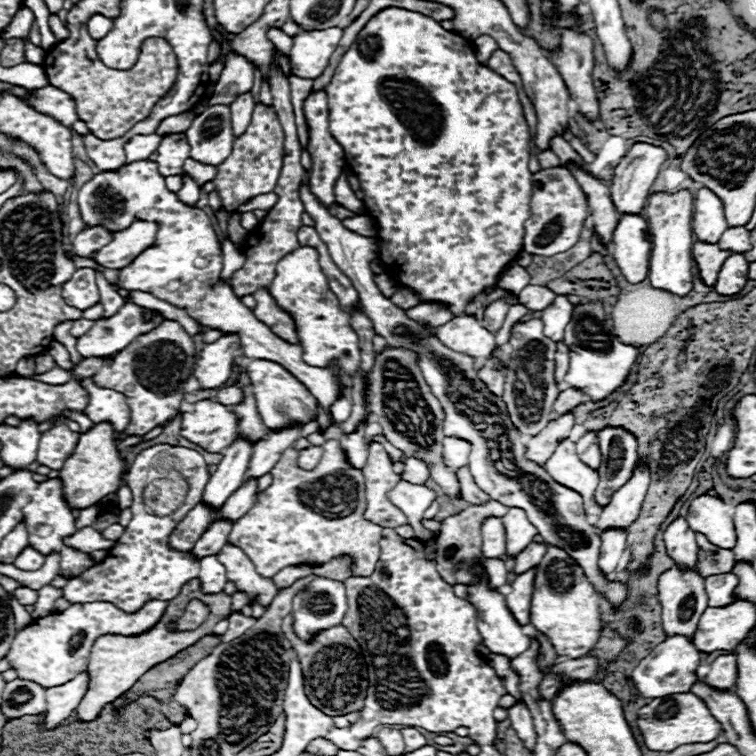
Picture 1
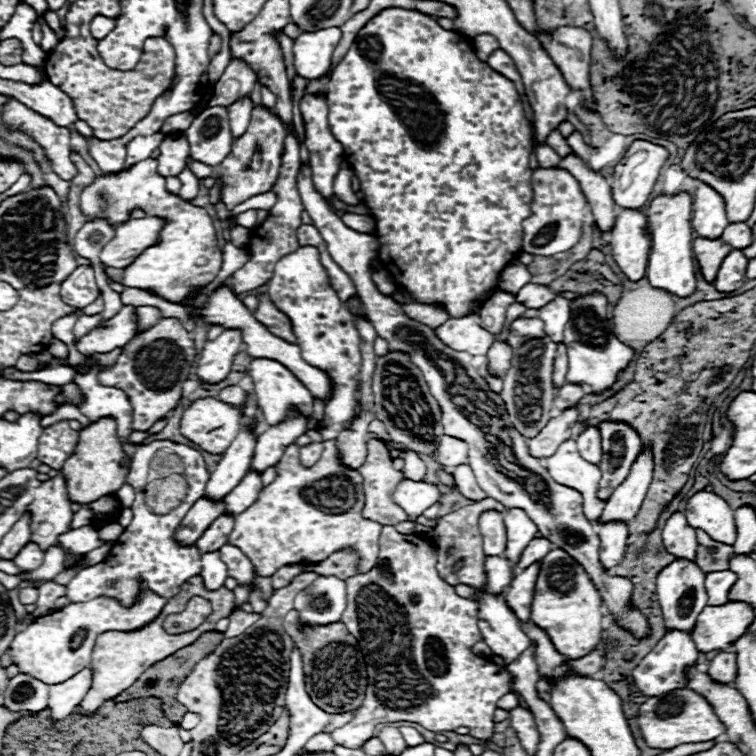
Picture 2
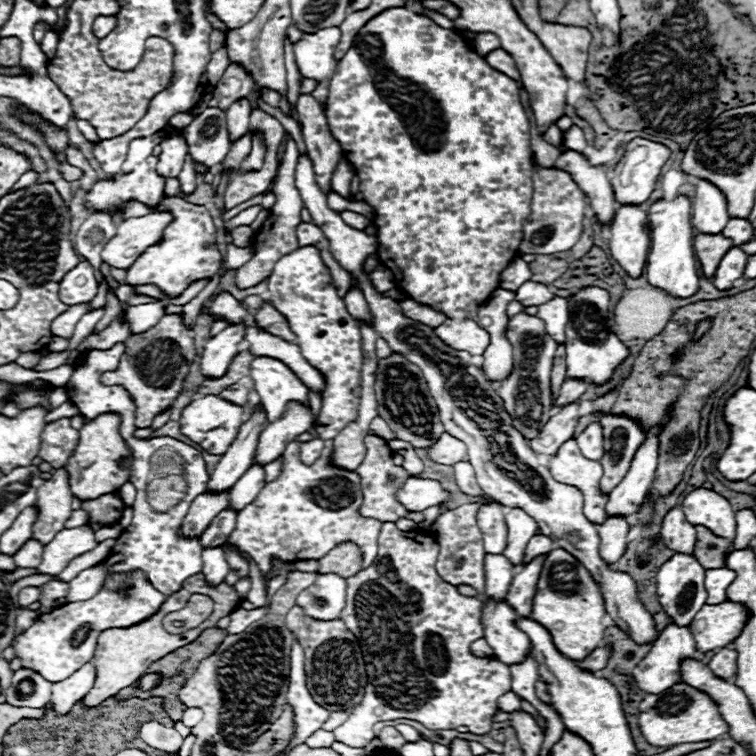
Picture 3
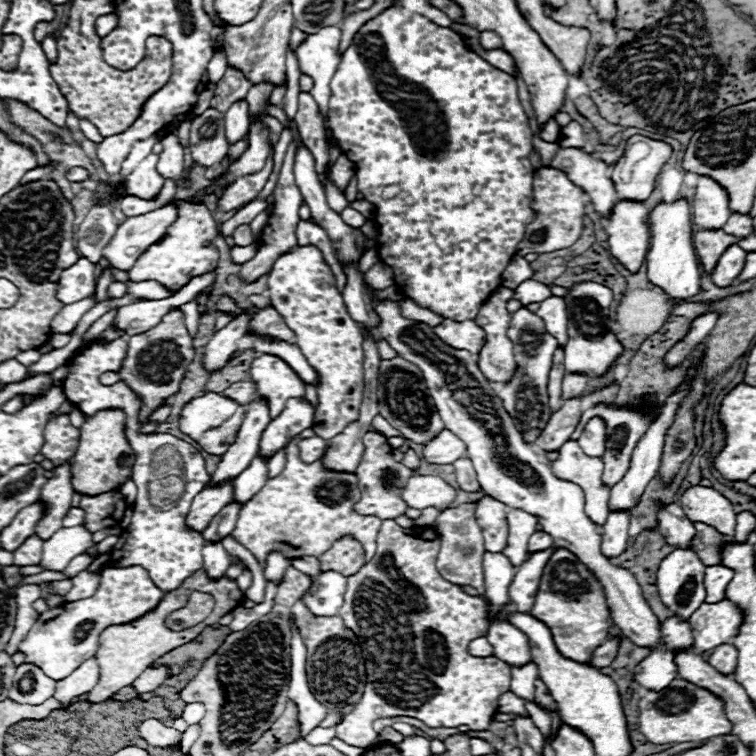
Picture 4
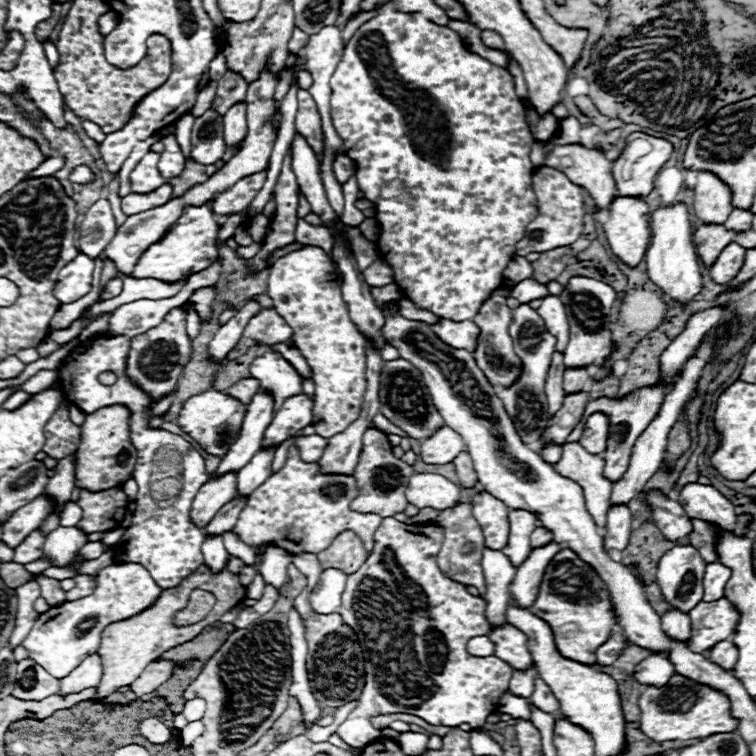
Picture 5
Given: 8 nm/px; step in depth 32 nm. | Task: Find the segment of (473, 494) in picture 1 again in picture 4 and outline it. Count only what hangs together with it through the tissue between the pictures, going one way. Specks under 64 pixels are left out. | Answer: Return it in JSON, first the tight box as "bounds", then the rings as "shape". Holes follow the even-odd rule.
{"bounds":[454,458,478,492],"shape":[[[460,458],[454,462],[454,470],[456,470],[456,478],[458,478],[458,486],[466,492],[476,492],[478,490],[478,480],[476,480],[476,472],[472,468],[470,458]]]}

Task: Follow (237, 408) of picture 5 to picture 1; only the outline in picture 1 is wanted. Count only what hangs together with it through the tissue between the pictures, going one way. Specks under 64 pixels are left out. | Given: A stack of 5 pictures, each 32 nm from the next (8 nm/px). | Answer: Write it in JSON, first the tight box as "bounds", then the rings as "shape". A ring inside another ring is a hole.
{"bounds":[182,400,238,452],"shape":[[[200,400],[182,414],[182,436],[208,452],[222,452],[238,436],[238,416],[216,400]]]}

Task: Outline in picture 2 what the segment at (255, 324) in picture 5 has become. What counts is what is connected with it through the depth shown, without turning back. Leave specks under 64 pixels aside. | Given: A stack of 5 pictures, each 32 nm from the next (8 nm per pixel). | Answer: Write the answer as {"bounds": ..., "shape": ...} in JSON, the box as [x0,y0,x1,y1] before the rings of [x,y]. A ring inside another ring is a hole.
{"bounds":[254,296,296,344],"shape":[[[260,296],[260,306],[254,312],[256,320],[260,320],[260,324],[264,324],[274,336],[280,336],[282,340],[290,340],[292,344],[296,344],[296,336],[292,332],[292,324],[288,320],[286,314],[282,314],[268,298]]]}

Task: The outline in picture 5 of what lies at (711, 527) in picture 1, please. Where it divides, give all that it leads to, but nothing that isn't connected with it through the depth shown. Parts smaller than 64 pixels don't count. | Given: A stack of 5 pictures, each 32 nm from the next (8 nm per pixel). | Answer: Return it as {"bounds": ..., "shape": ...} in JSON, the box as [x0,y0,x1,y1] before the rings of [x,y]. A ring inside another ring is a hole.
{"bounds":[678,482,738,530],"shape":[[[688,482],[678,494],[678,502],[684,504],[684,510],[690,518],[698,518],[708,524],[718,524],[726,530],[734,530],[738,518],[734,506],[716,488],[698,482]]]}

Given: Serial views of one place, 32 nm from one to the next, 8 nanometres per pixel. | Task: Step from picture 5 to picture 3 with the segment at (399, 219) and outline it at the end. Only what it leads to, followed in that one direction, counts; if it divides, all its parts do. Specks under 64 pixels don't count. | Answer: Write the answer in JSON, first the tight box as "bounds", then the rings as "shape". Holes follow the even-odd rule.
{"bounds":[328,8,532,318],"shape":[[[388,8],[368,20],[364,28],[356,34],[352,46],[338,62],[336,74],[330,82],[330,96],[328,96],[328,126],[332,136],[344,148],[344,156],[356,168],[356,176],[360,178],[360,194],[362,200],[368,202],[374,210],[374,224],[376,224],[376,238],[378,238],[378,260],[388,266],[394,274],[396,286],[408,294],[414,302],[430,306],[448,318],[474,318],[478,314],[480,304],[498,288],[502,270],[512,262],[518,254],[518,246],[524,236],[524,220],[532,214],[530,200],[532,200],[532,148],[530,148],[530,122],[520,104],[518,84],[516,80],[508,78],[506,74],[494,70],[484,58],[480,58],[466,40],[454,32],[440,28],[430,18],[410,12],[406,8]],[[388,190],[394,190],[394,196],[386,196]]]}

